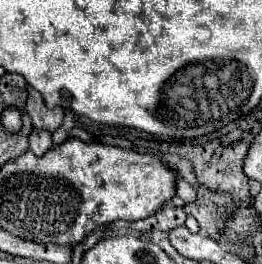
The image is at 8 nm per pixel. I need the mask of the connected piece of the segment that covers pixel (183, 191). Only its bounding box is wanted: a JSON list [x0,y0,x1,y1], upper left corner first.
[176,178,196,202]

